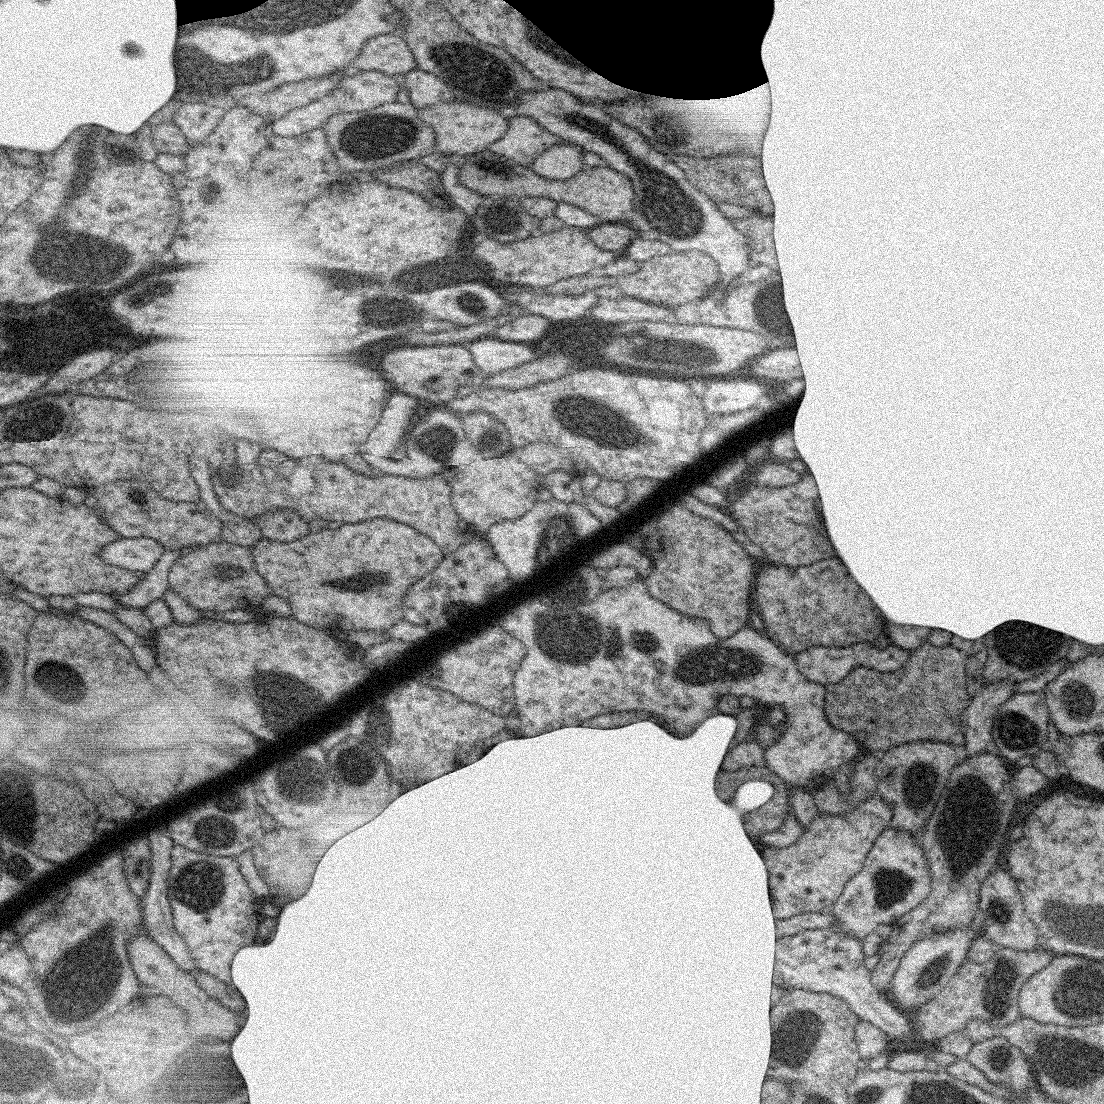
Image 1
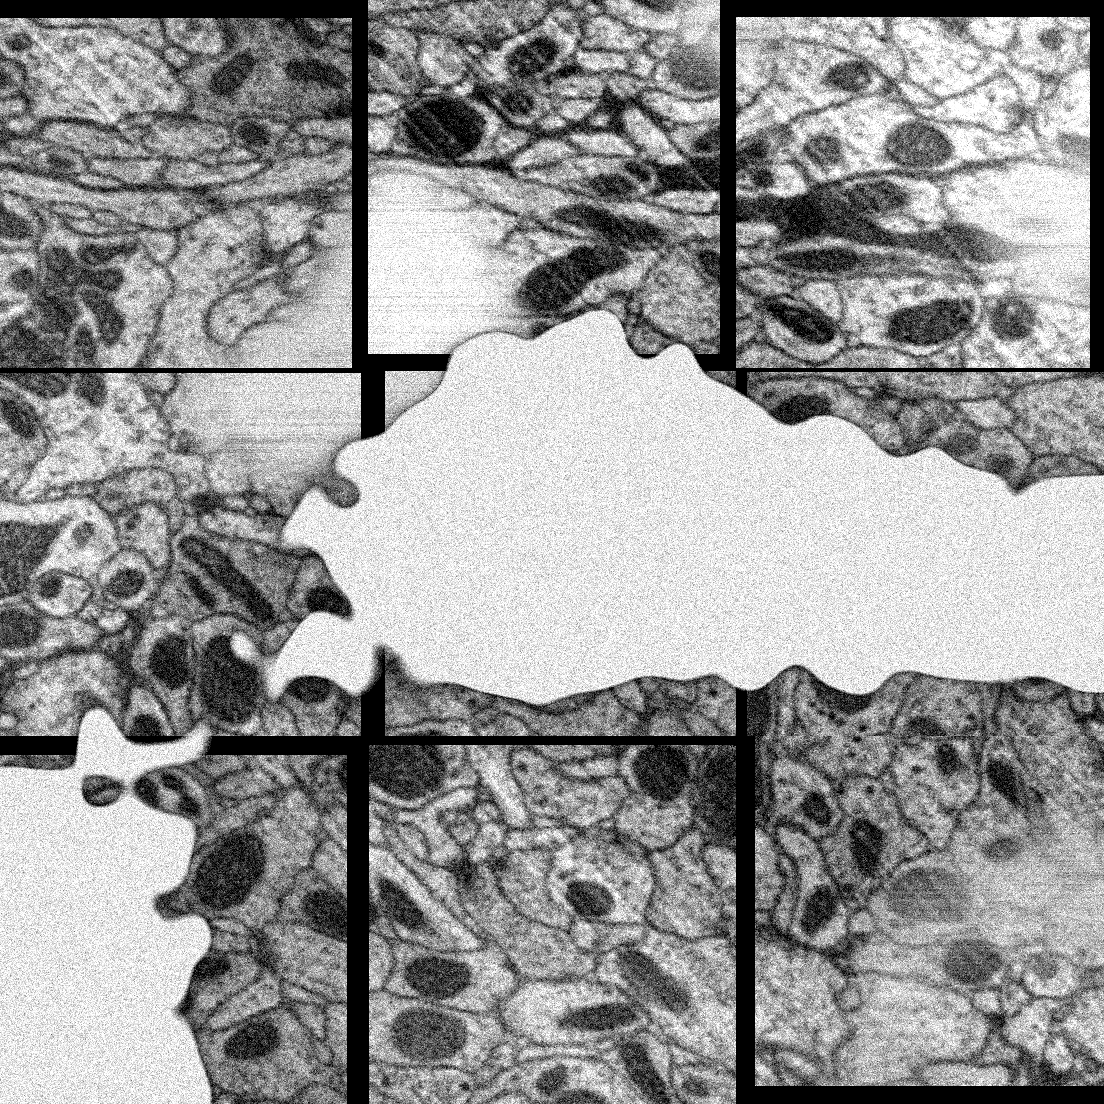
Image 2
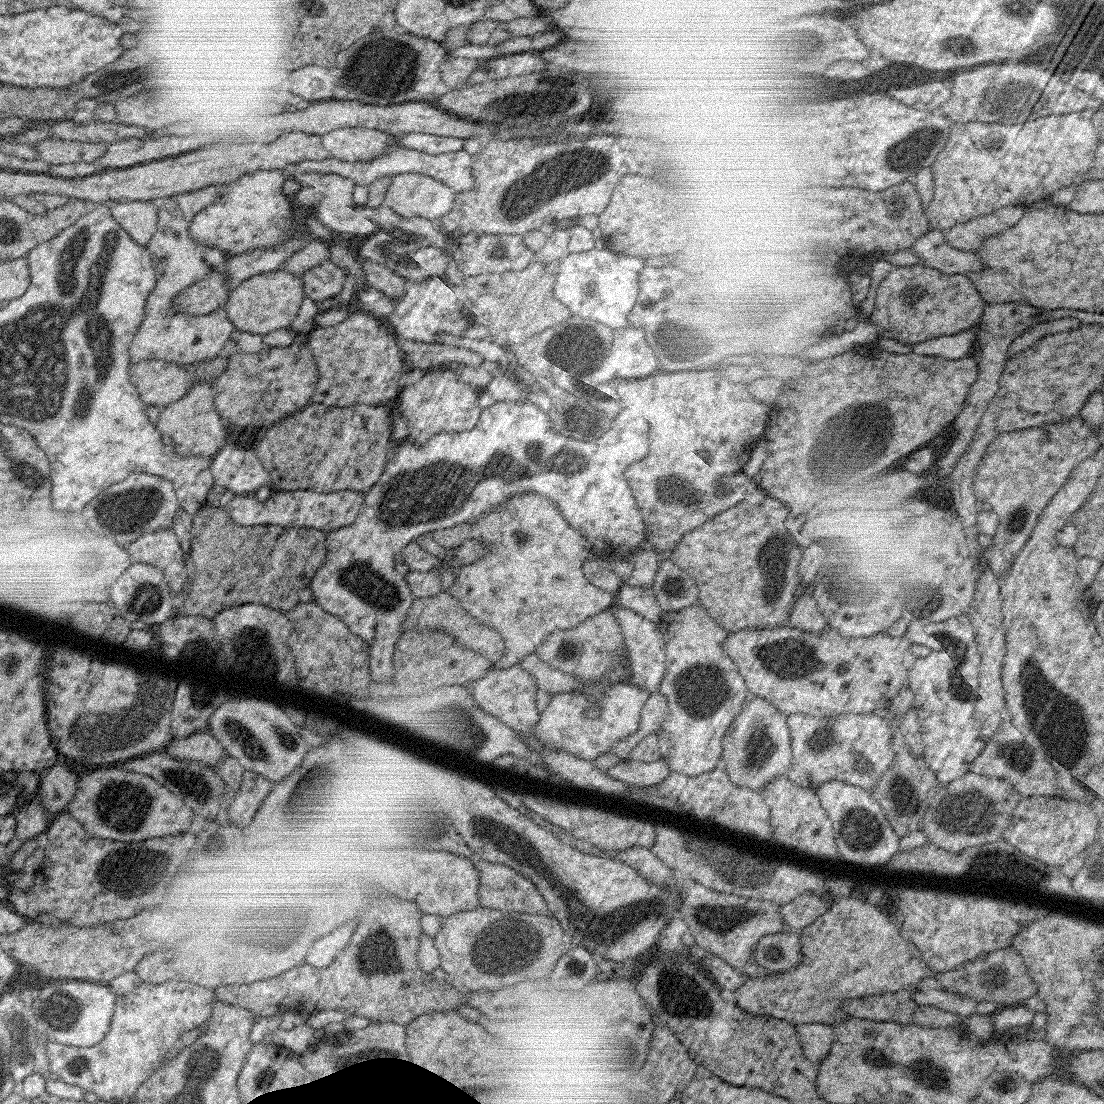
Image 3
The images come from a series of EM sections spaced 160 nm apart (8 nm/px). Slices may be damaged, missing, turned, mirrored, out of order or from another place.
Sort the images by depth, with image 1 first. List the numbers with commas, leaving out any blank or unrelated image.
1, 3, 2

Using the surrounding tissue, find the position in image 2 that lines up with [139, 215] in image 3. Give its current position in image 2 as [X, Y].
[163, 238]

